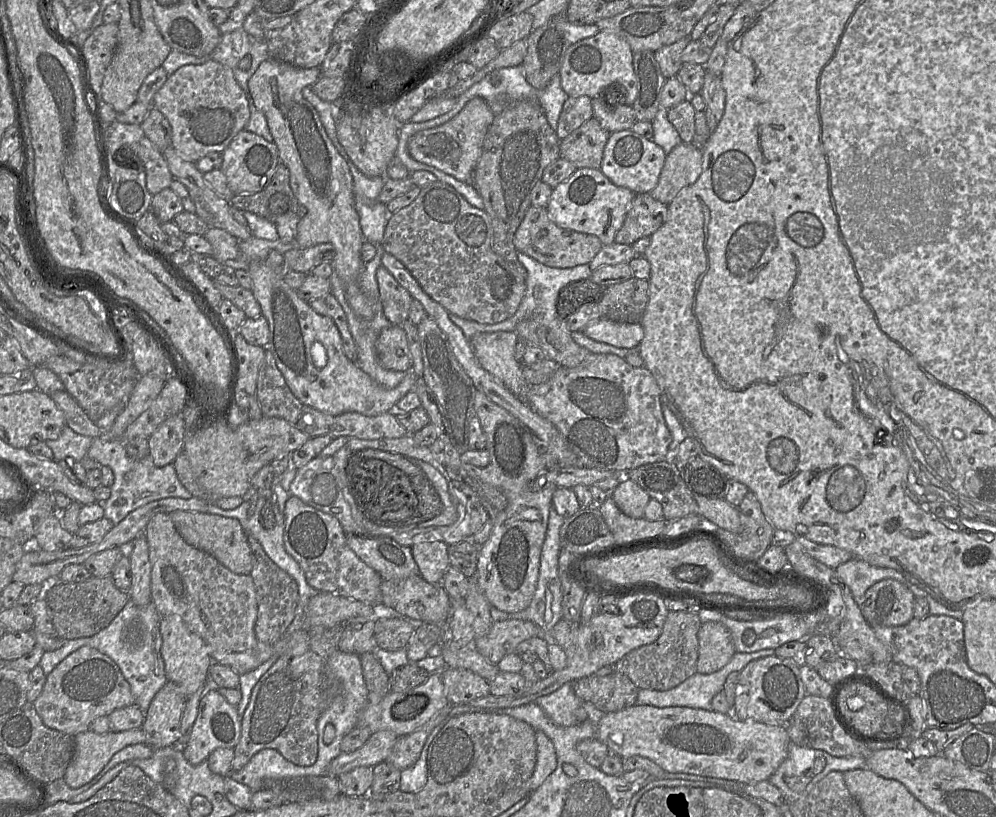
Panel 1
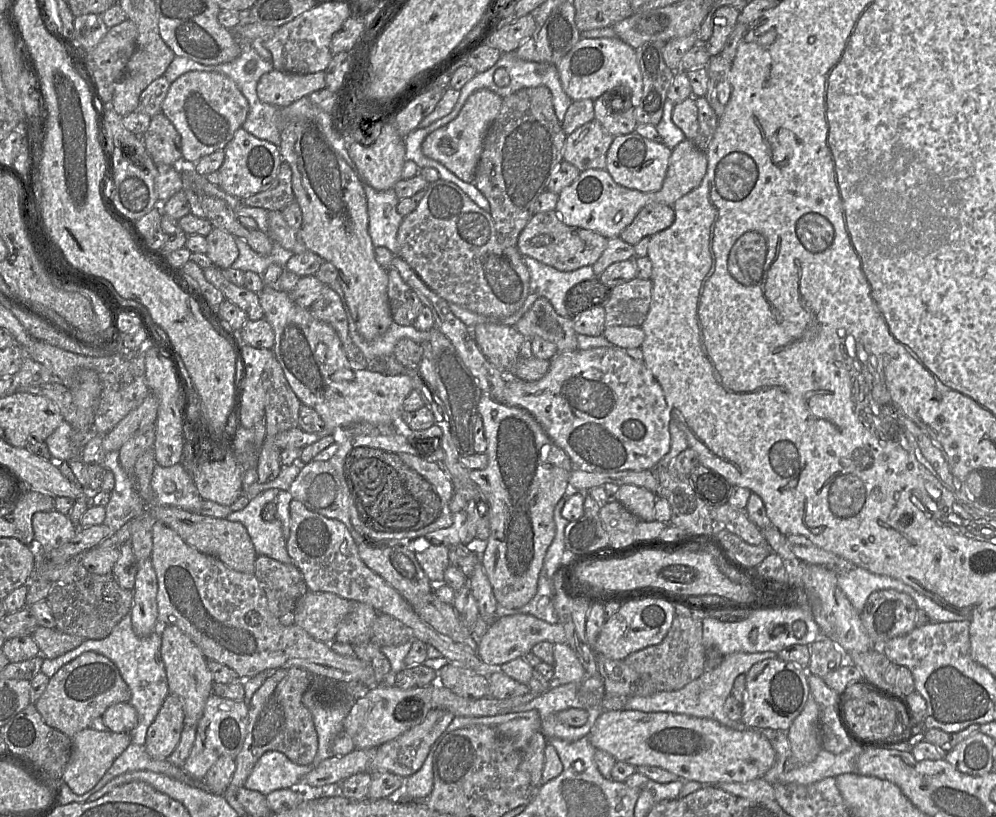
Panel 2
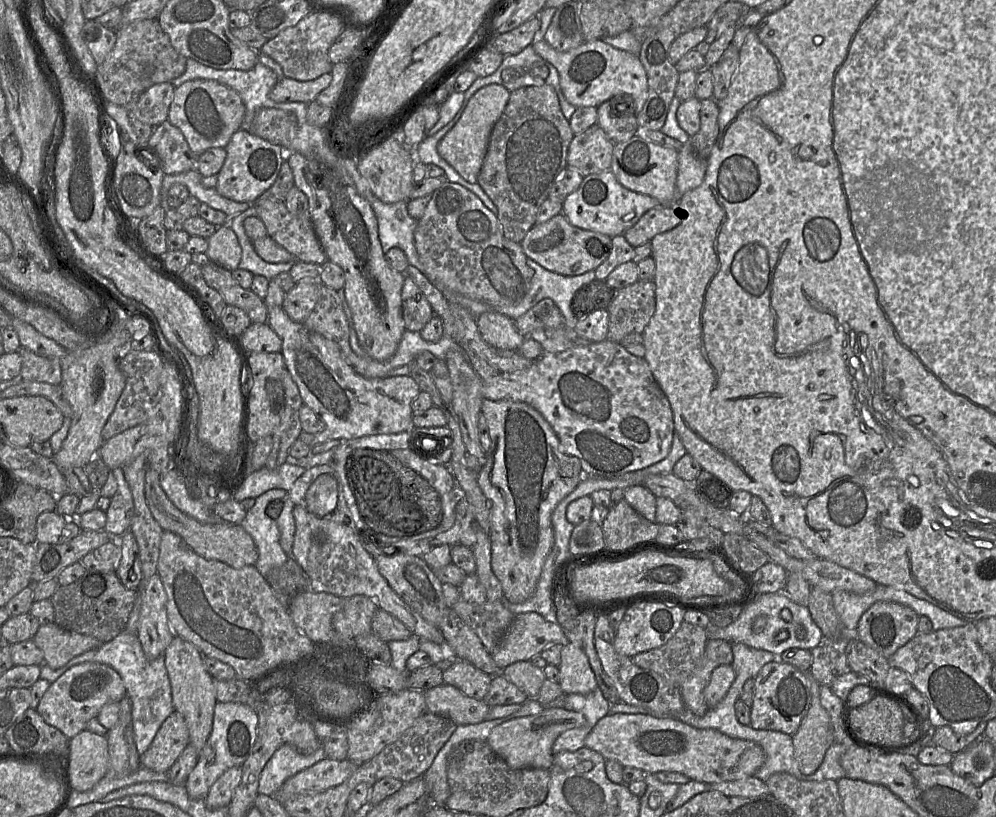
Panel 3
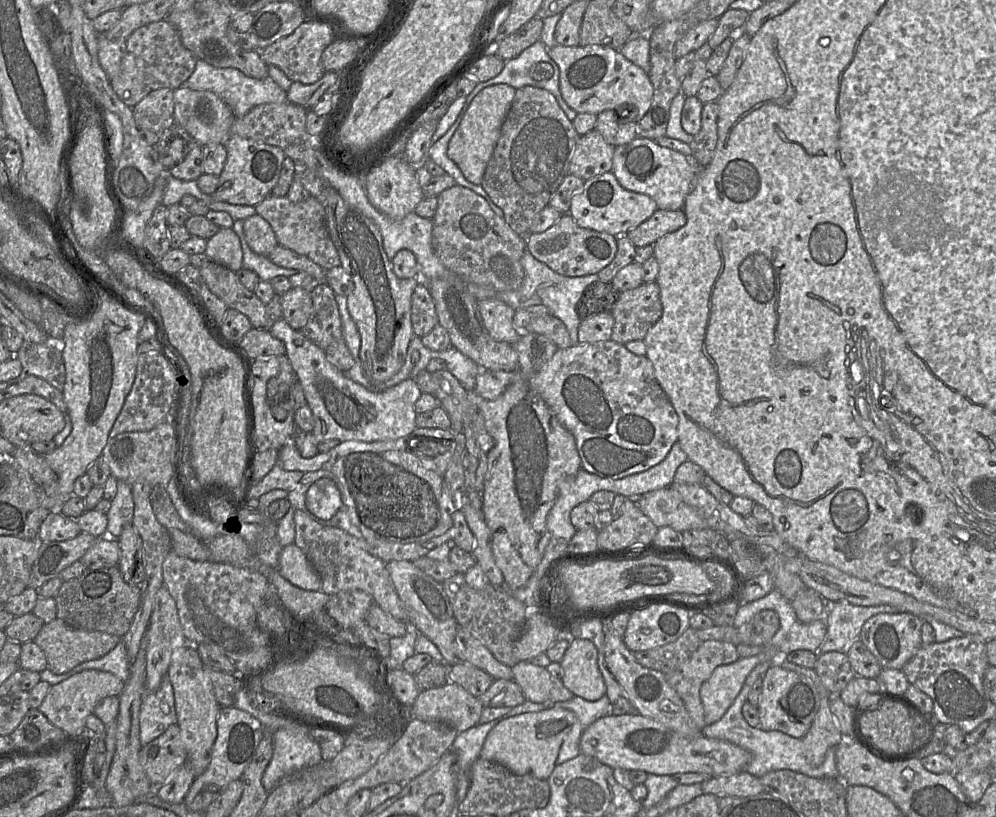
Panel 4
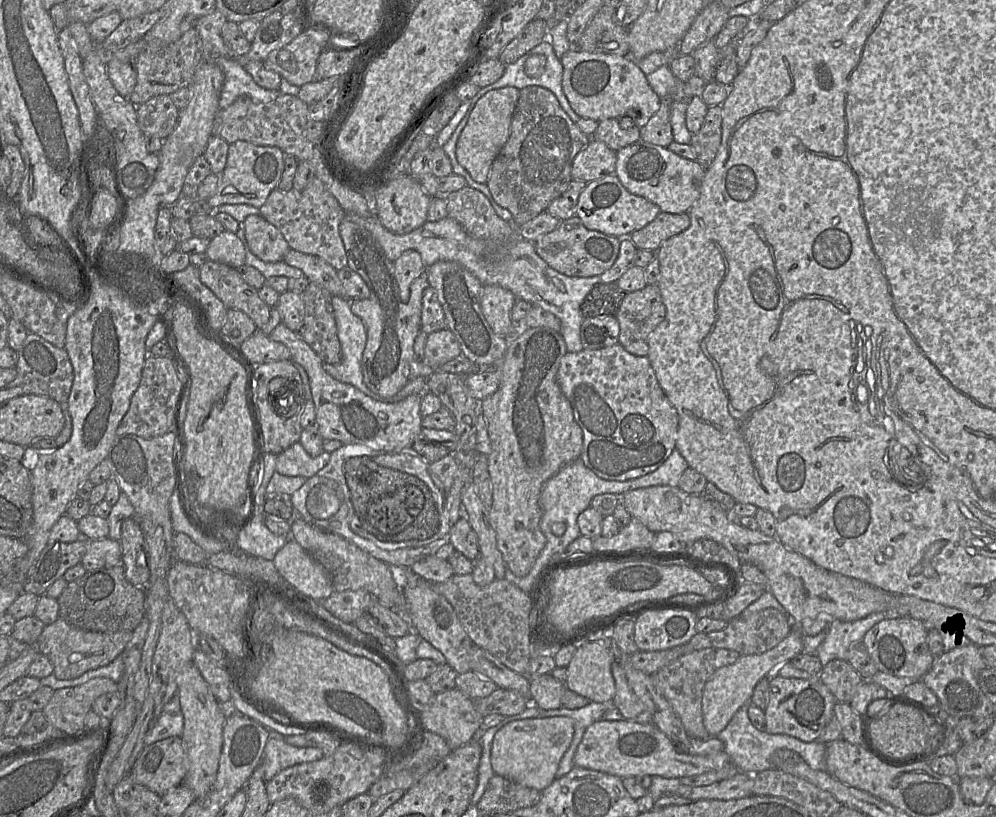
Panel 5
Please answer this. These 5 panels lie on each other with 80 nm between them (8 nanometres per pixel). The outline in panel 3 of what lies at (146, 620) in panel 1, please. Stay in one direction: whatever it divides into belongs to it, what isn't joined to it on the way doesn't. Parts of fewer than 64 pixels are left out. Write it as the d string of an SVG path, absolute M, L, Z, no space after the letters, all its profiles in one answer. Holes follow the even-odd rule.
M125 629L112 640L103 643L99 648L86 651L74 657L61 668L53 669L46 663L43 663L41 665L40 678L52 683L72 666L84 662L106 664L119 673L126 688L126 695L132 704L134 740L138 752L142 755L148 749L162 723L175 710L164 655L154 660L149 660L144 654L137 634L133 634Z

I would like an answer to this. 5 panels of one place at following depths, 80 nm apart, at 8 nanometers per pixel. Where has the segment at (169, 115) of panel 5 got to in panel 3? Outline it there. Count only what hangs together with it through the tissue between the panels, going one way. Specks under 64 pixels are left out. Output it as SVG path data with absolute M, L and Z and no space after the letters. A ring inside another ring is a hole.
M170 82L159 83L144 91L130 111L132 118L155 128L168 120L175 87Z

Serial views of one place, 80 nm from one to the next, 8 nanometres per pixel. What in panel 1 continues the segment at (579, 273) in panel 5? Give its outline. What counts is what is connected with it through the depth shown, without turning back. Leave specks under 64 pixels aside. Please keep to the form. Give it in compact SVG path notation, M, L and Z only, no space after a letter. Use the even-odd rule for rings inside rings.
M531 206L514 235L514 245L539 263L554 268L572 268L588 264L602 249L600 239L592 234L580 233L558 227L548 216L545 208Z

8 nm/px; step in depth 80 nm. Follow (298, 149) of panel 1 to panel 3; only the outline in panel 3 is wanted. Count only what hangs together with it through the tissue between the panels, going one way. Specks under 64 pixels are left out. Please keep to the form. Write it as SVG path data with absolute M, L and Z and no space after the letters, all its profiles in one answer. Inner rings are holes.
M325 73L310 81L299 81L284 77L278 79L270 92L270 98L277 103L303 102L309 104L326 89L332 81L331 73ZM287 152L294 186L308 199L308 210L315 234L328 261L338 265L344 273L344 294L352 314L354 329L360 346L373 359L386 361L396 352L403 333L406 331L402 315L402 287L405 274L394 270L385 259L378 235L378 223L370 203L356 191L353 181L344 169L328 166L317 159L308 158L298 152Z

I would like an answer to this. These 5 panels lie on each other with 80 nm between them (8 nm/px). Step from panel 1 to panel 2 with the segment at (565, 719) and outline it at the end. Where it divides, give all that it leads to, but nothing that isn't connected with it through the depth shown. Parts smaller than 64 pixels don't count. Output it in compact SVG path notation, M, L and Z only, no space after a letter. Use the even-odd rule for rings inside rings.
M586 677L580 683L572 682L557 687L552 687L547 692L539 695L528 703L513 706L511 713L525 712L532 709L538 710L541 720L541 731L547 739L547 743L549 743L549 738L558 738L564 741L573 742L589 735L591 728L603 712L601 702L605 694L605 687L602 678ZM569 708L587 710L589 715L587 723L580 727L572 727L559 723L556 720L556 714Z

